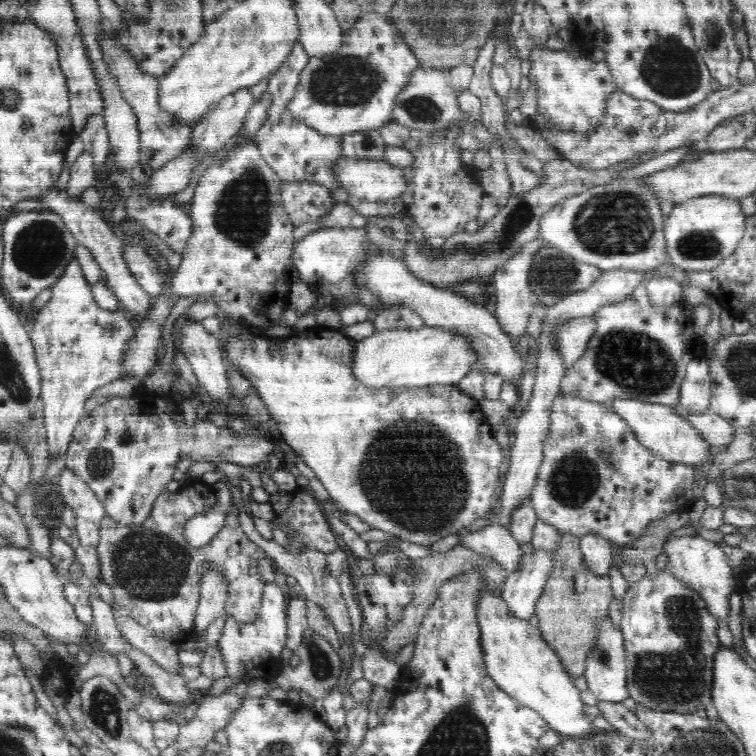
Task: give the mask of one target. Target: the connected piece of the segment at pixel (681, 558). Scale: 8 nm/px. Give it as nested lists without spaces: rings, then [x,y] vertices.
[[[683,534],[668,538],[662,546],[662,552],[668,557],[668,565],[672,566],[671,574],[702,597],[708,611],[716,617],[718,622],[728,623],[730,618],[729,599],[731,594],[736,592],[737,582],[733,578],[733,570],[719,543],[704,539],[700,535]]]

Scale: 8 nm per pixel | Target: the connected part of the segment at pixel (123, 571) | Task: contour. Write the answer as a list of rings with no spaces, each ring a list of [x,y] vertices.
[[[196,478],[175,492],[164,490],[163,494],[154,502],[150,516],[144,522],[126,526],[106,515],[102,519],[99,530],[100,540],[96,553],[100,559],[103,582],[112,588],[115,603],[126,608],[130,617],[150,630],[152,634],[168,640],[176,646],[197,637],[194,628],[197,607],[200,602],[200,580],[208,570],[217,570],[228,580],[225,616],[245,624],[256,622],[259,618],[266,582],[260,574],[261,568],[258,560],[266,556],[265,552],[248,539],[244,530],[240,528],[237,511],[228,512],[224,526],[208,544],[196,548],[187,544],[185,539],[183,526],[189,518],[203,513],[213,503],[214,491],[213,485],[204,483],[201,478]]]

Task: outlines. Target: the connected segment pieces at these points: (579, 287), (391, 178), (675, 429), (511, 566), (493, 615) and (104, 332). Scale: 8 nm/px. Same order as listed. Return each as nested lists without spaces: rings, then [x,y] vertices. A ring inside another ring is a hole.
[[[544,243],[541,244],[541,248],[538,252],[534,254],[528,282],[530,282],[532,293],[536,295],[538,304],[545,309],[548,309],[553,304],[560,302],[560,299],[568,296],[568,294],[574,294],[575,292],[586,290],[595,280],[600,278],[602,273],[602,269],[578,261],[568,256],[568,254]]]
[[[342,158],[333,165],[333,174],[348,194],[368,202],[399,200],[403,192],[412,189],[412,179],[404,178],[400,168],[382,159],[368,161]]]
[[[616,398],[614,402],[609,403],[609,407],[628,422],[632,431],[635,432],[636,439],[642,445],[666,461],[684,463],[695,467],[710,460],[710,456],[712,456],[710,453],[711,444],[706,442],[706,439],[686,419],[676,413],[674,406],[622,400],[621,398],[618,400]]]
[[[498,522],[461,534],[458,544],[472,549],[475,553],[490,556],[509,574],[520,568],[522,556],[525,554],[508,528]]]
[[[488,585],[483,587],[483,594],[476,612],[477,622],[480,626],[484,665],[486,665],[486,672],[490,678],[520,704],[534,710],[551,729],[565,734],[566,738],[590,738],[600,733],[601,731],[593,726],[593,719],[585,716],[584,701],[580,697],[581,691],[574,685],[571,674],[564,671],[564,665],[552,646],[541,638],[539,628],[533,628],[528,619],[521,620],[514,617],[506,602],[501,597],[495,596],[491,587]]]
[[[74,258],[69,262],[65,273],[51,286],[51,299],[36,312],[34,320],[28,325],[43,381],[40,396],[48,453],[50,459],[56,456],[64,458],[71,445],[77,422],[89,415],[85,402],[96,389],[121,378],[124,354],[128,350],[128,342],[136,336],[136,324],[118,310],[106,311],[100,308],[93,299],[91,285],[84,278],[80,262]]]

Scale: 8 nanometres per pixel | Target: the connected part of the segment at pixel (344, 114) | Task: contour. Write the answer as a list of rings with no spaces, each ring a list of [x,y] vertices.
[[[390,12],[363,14],[354,26],[343,32],[342,48],[327,56],[311,57],[306,68],[300,72],[300,82],[295,98],[288,104],[288,111],[299,122],[329,138],[344,134],[380,129],[390,123],[391,113],[396,107],[396,98],[410,80],[410,74],[421,68],[418,57],[400,37],[398,29],[388,21]]]

